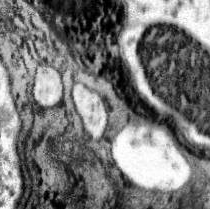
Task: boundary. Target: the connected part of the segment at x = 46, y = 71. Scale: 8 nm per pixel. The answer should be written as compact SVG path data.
M41 62L35 72L31 94L33 94L33 102L39 108L57 106L63 98L63 82L61 82L59 70L47 62Z

